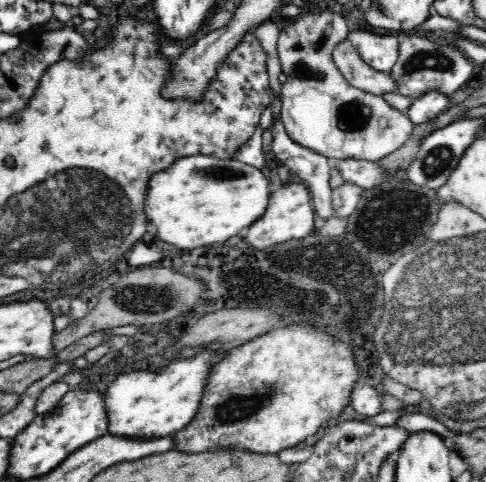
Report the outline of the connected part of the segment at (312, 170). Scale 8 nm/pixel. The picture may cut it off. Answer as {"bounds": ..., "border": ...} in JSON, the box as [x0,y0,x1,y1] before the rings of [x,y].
{"bounds":[272,119,336,222],"border":[[[277,119],[273,125],[272,132],[272,151],[274,152],[275,159],[280,160],[290,170],[294,171],[299,176],[301,182],[305,184],[309,191],[311,191],[312,202],[316,214],[322,222],[329,221],[329,219],[336,217],[336,210],[333,206],[332,199],[332,185],[330,184],[330,166],[331,160],[320,153],[311,151],[298,143],[295,143],[289,135],[285,133],[283,124],[280,119]]]}

